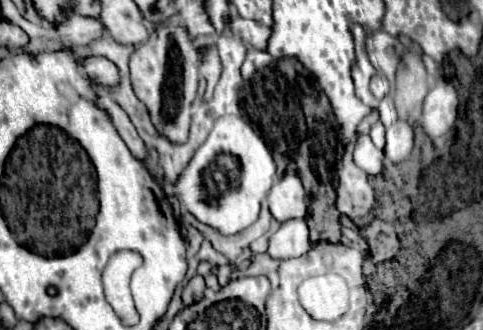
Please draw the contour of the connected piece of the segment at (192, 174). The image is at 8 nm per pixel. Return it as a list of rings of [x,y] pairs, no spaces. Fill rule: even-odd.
[[[222,116],[178,180],[174,184],[164,182],[164,192],[178,198],[182,208],[202,224],[222,232],[222,236],[232,236],[258,220],[260,204],[274,184],[274,172],[276,164],[272,154],[252,126],[240,116]]]

